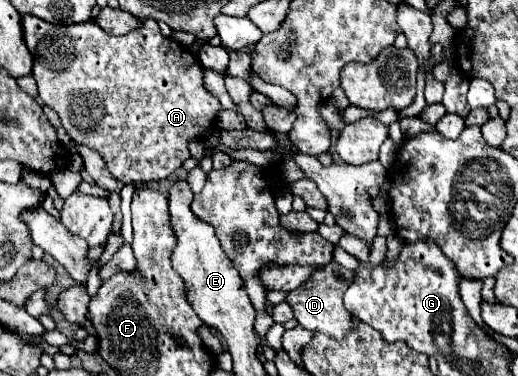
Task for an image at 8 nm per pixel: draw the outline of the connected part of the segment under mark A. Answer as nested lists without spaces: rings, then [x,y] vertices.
[[[22,16],[22,26],[24,26],[24,40],[26,40],[26,46],[30,50],[30,54],[34,56],[34,66],[32,66],[32,76],[38,84],[38,96],[42,100],[42,104],[50,106],[58,116],[60,116],[60,122],[64,126],[64,130],[68,132],[68,136],[78,142],[78,144],[86,144],[88,148],[96,150],[110,174],[120,180],[122,184],[138,184],[138,182],[152,182],[152,180],[164,180],[168,178],[178,166],[182,166],[184,160],[188,160],[188,140],[190,138],[198,138],[198,140],[204,140],[206,134],[216,126],[216,112],[222,108],[218,98],[214,98],[206,88],[204,88],[204,80],[202,80],[202,66],[198,62],[198,58],[194,54],[190,54],[182,44],[178,44],[176,40],[172,38],[164,38],[160,34],[160,28],[158,28],[158,22],[152,20],[152,18],[146,18],[142,22],[142,26],[134,32],[128,32],[124,36],[112,36],[108,32],[104,32],[100,26],[96,26],[94,22],[82,22],[82,24],[72,24],[72,26],[62,26],[62,24],[50,24],[46,20],[40,20],[40,18],[34,18],[34,16]]]

